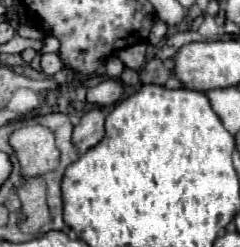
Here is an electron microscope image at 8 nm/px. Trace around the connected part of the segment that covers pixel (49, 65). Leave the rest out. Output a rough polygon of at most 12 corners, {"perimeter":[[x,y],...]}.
{"perimeter":[[44,54],[40,66],[46,76],[62,68],[58,54]]}

